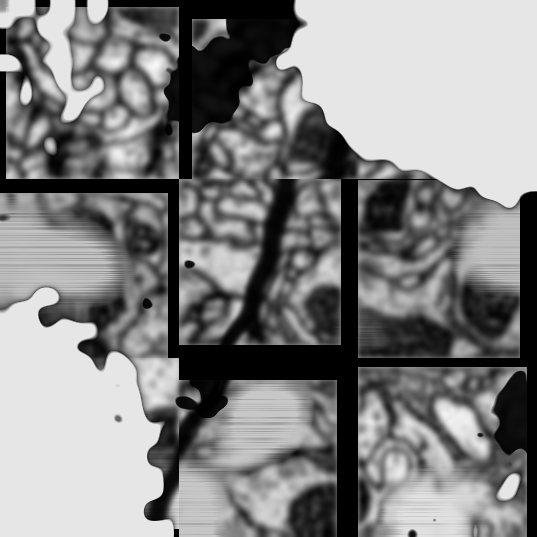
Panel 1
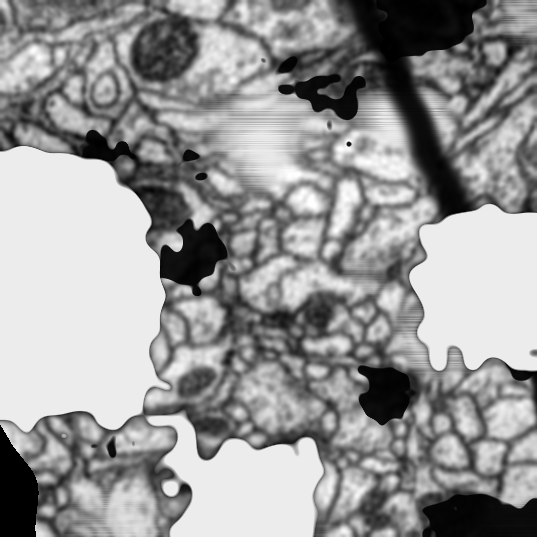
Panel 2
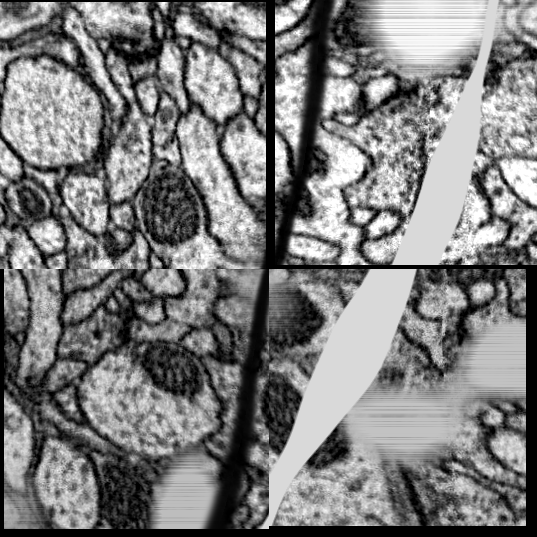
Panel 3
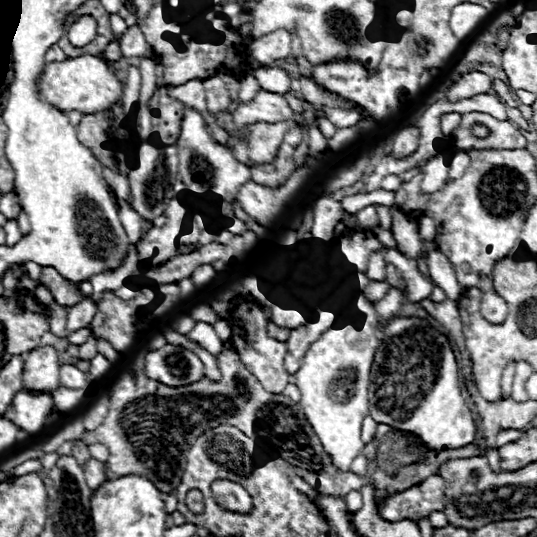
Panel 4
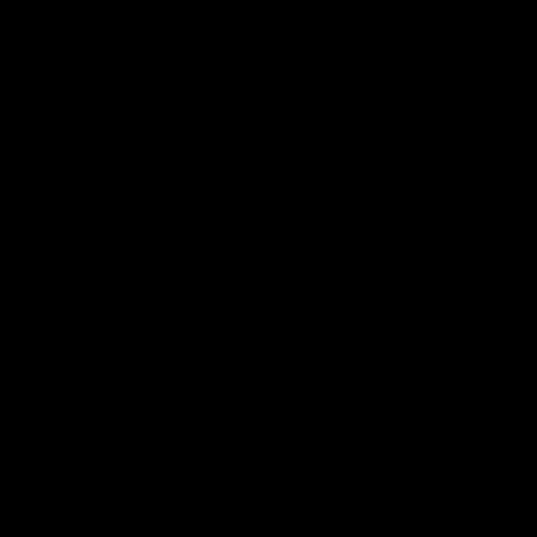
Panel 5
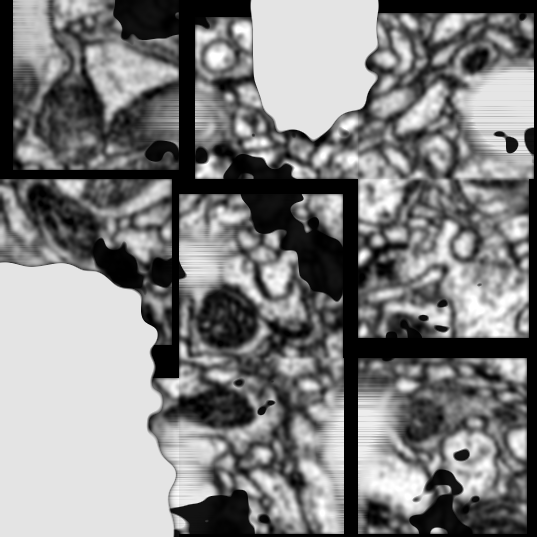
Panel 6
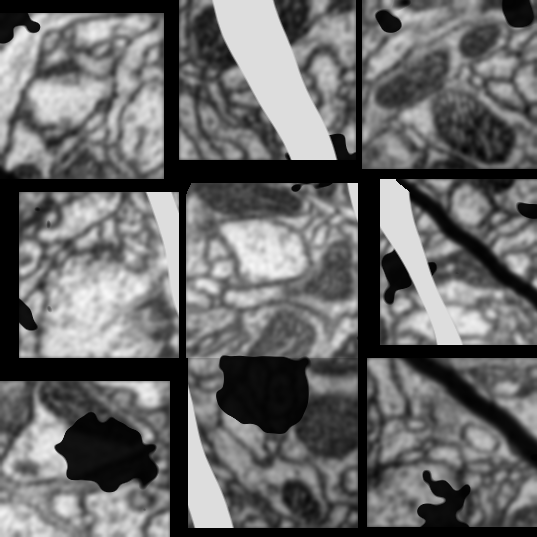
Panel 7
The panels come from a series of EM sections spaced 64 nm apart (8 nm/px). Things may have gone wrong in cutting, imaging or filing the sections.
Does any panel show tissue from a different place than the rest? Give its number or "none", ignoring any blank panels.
3

